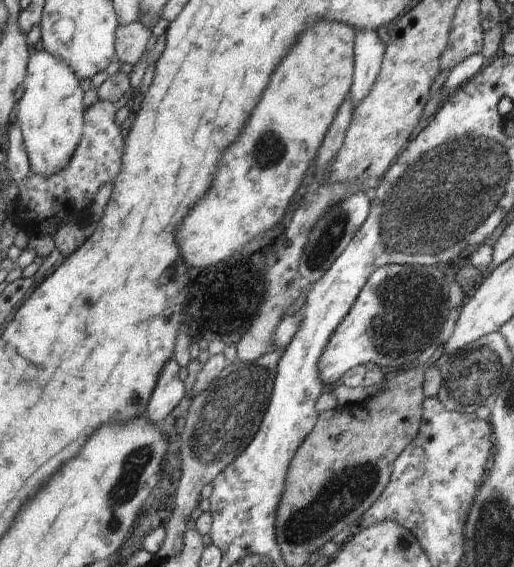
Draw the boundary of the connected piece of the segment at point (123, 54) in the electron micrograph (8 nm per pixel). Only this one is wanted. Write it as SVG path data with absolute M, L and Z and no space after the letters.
M140 21L118 25L115 32L115 54L120 62L134 66L146 50L150 30Z

